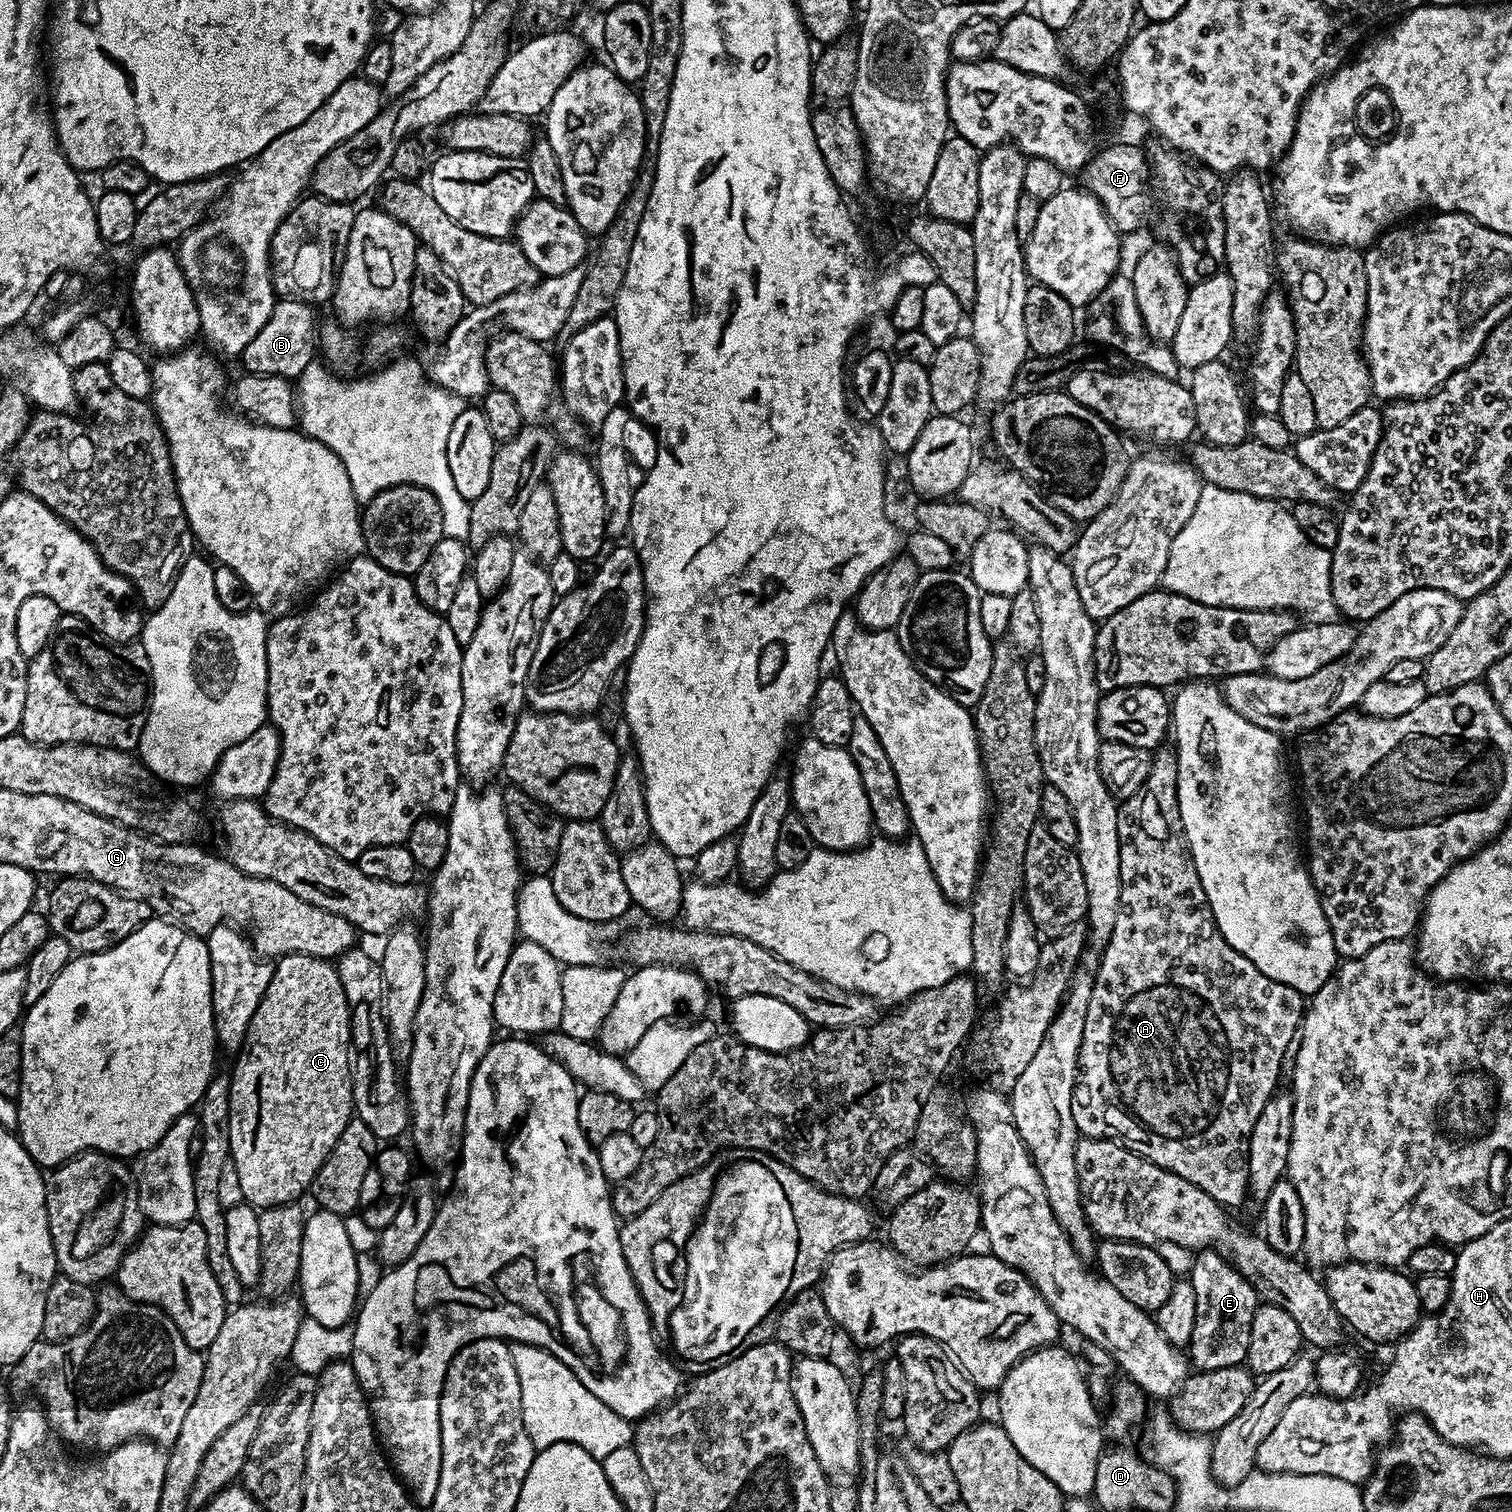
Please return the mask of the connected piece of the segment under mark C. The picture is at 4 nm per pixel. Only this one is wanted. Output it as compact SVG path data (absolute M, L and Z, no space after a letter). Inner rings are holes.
M290 954L279 957L275 961L270 978L270 986L266 986L266 994L262 994L262 1002L258 1002L258 1010L254 1010L254 1018L248 1027L248 1033L244 1039L243 1051L235 1057L236 1069L230 1072L228 1085L228 1101L230 1102L230 1163L238 1170L238 1182L242 1185L242 1194L247 1203L257 1209L273 1208L279 1204L291 1204L299 1201L300 1195L307 1193L312 1186L312 1179L322 1162L330 1154L334 1142L338 1142L338 1134L346 1130L348 1121L353 1119L352 1085L354 1075L348 1069L348 1043L354 1040L352 1026L353 1013L348 1006L348 999L342 990L342 982L336 973L335 963L314 958L306 954Z

